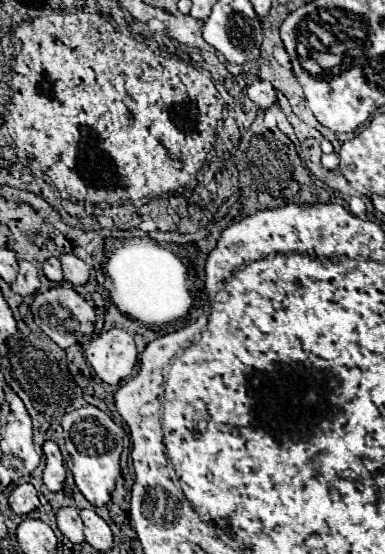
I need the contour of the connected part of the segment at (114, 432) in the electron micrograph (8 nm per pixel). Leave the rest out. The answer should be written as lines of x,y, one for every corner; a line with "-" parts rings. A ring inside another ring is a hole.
84,405
62,419
66,449
72,459
72,475
80,489
80,493
96,507
102,507
110,501
112,491
116,487
116,479
120,477
120,453
122,453
122,437
124,429
118,427
104,411
94,405

